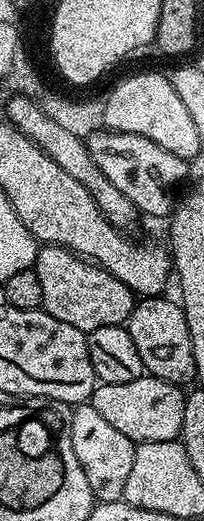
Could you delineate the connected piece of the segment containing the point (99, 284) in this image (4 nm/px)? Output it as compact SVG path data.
M45 244L36 253L34 271L38 286L42 286L42 307L58 322L70 322L85 334L98 330L98 326L124 324L132 313L134 294L114 274L99 264L77 256L69 248Z

